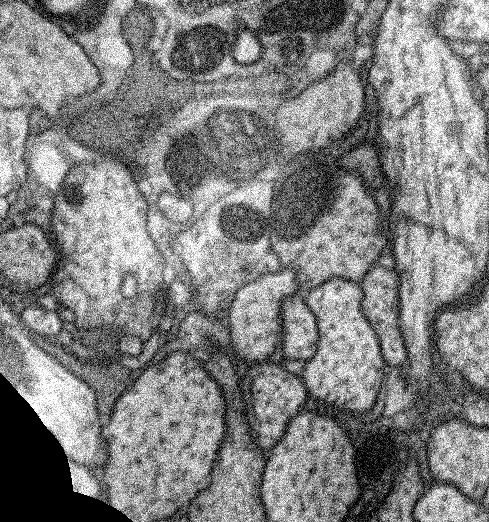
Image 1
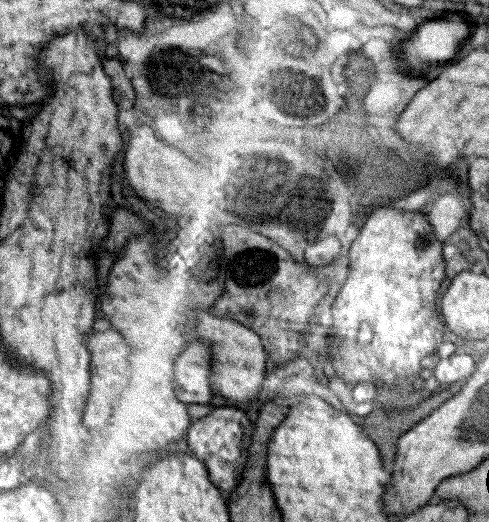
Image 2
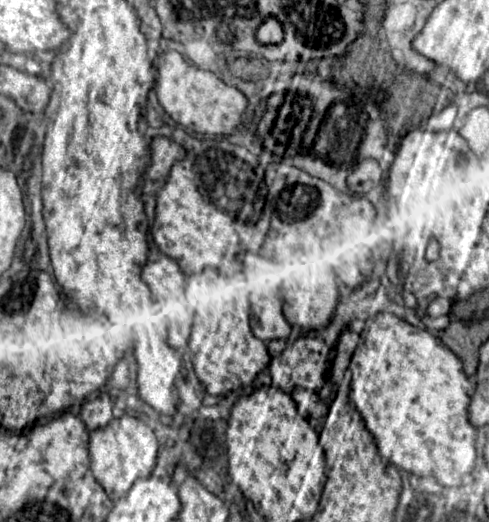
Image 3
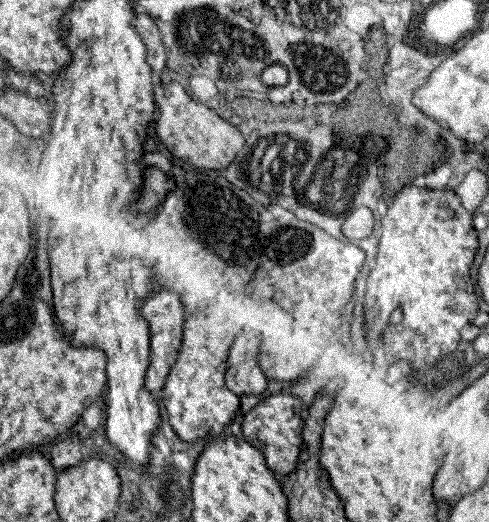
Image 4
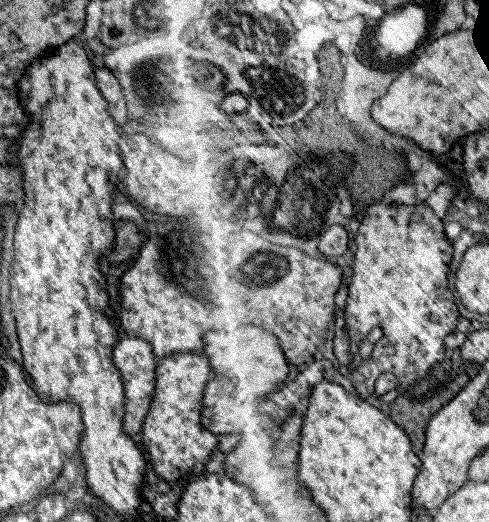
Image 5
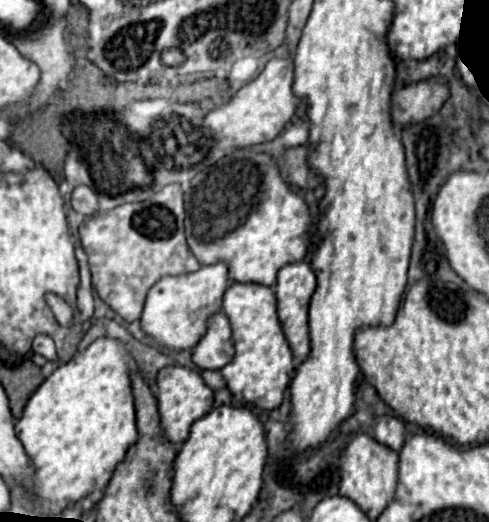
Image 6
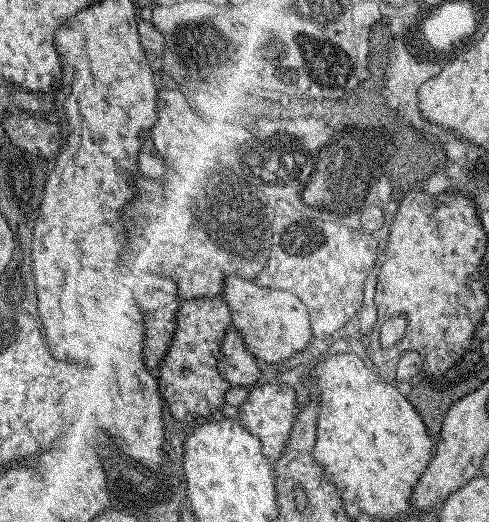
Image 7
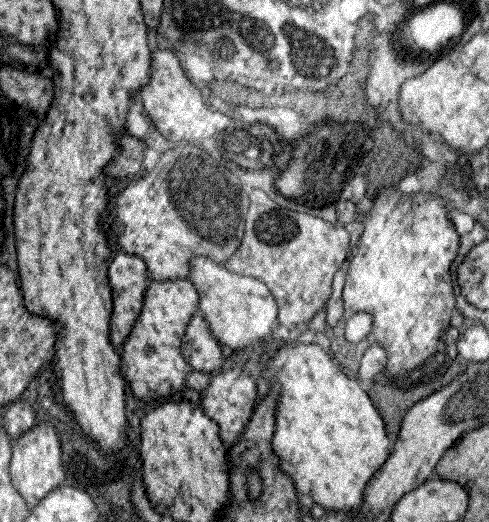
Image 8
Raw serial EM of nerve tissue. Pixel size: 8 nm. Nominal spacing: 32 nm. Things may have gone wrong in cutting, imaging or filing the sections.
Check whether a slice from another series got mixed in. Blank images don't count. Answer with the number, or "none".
none

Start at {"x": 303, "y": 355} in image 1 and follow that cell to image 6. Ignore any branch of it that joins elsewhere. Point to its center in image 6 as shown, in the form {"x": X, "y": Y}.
{"x": 214, "y": 349}

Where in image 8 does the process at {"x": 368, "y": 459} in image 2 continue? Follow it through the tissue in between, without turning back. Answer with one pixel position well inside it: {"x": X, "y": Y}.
{"x": 330, "y": 439}

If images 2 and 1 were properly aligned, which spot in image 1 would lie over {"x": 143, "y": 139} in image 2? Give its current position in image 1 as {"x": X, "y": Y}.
{"x": 347, "y": 74}

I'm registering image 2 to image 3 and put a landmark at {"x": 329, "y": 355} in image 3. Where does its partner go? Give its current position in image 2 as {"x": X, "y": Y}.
{"x": 247, "y": 428}

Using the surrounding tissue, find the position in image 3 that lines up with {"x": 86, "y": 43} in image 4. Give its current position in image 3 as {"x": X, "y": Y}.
{"x": 78, "y": 18}

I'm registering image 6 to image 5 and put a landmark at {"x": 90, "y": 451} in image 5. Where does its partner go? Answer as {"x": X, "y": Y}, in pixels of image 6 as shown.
{"x": 345, "y": 375}

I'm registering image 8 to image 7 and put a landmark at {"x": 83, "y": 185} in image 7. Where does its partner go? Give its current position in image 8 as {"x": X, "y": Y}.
{"x": 70, "y": 141}

